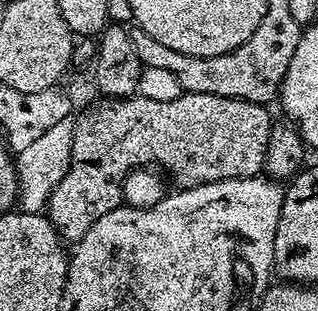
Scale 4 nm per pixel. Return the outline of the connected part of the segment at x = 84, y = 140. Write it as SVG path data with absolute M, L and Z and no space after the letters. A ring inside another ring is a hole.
M182 92L181 97L169 97L166 101L160 101L157 97L141 97L142 95L134 95L131 97L119 97L116 99L101 99L98 105L93 105L90 109L85 109L81 114L76 114L74 120L74 139L71 147L69 170L63 175L63 179L50 193L47 204L47 216L50 223L55 227L55 231L61 236L62 242L76 243L83 239L83 235L87 235L87 231L91 231L91 227L95 227L95 223L99 223L99 219L103 219L103 215L107 215L107 211L115 211L123 204L121 196L121 185L125 182L125 176L132 173L138 167L156 167L158 170L169 172L168 180L174 181L174 186L183 189L194 189L196 185L206 185L207 183L215 183L223 179L235 179L236 177L256 177L265 168L265 156L267 155L267 139L269 138L269 130L271 128L271 120L269 121L268 108L265 105L256 105L250 101L243 99L231 99L223 95L203 95L202 93L186 93Z

